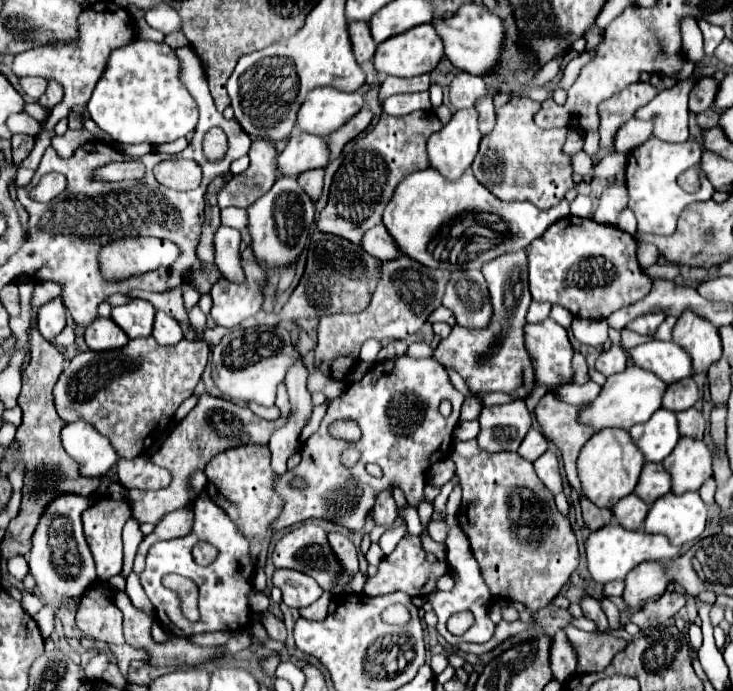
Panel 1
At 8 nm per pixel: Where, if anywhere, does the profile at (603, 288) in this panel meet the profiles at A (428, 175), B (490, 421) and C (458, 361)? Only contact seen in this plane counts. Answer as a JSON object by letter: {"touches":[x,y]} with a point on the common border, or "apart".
{"A":{"touches":[546,229]},"B":"apart","C":{"touches":[527,275]}}

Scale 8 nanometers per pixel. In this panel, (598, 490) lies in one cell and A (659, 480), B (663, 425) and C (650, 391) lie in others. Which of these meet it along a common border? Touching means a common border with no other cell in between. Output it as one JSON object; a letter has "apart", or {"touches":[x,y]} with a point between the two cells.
{"A":{"touches":[638,477]},"B":{"touches":[636,446]},"C":{"touches":[610,429]}}

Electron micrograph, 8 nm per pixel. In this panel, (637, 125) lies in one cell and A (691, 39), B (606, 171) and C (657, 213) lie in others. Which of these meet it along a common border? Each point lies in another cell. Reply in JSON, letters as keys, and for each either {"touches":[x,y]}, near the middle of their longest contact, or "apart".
{"A":"apart","B":{"touches":[620,151]},"C":{"touches":[639,144]}}

